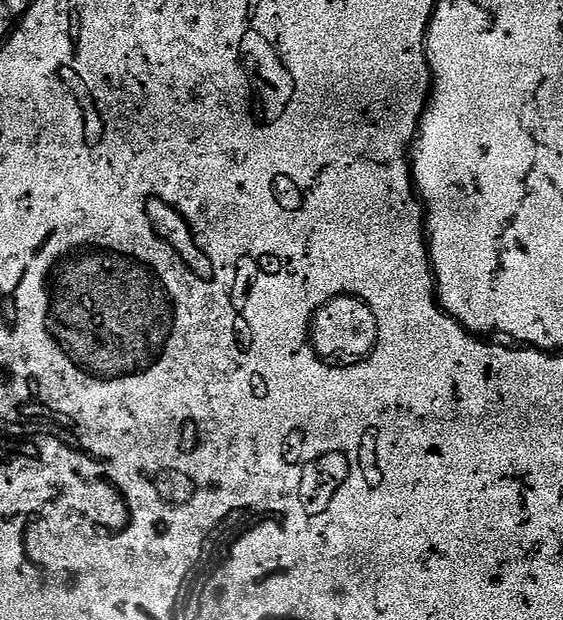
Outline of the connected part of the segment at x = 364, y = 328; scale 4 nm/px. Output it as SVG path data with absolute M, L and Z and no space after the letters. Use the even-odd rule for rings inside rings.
M340 290L340 294L324 298L324 302L308 314L308 319L312 321L312 347L327 370L360 370L360 366L368 366L380 351L380 322L364 322L364 294L356 294L356 290Z

